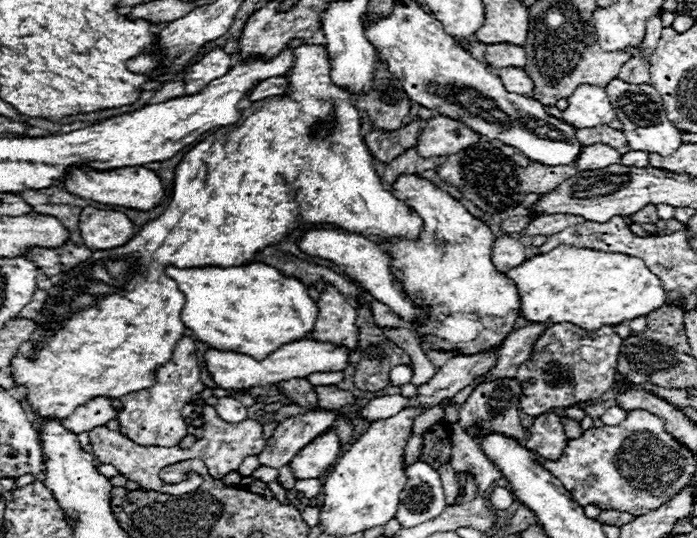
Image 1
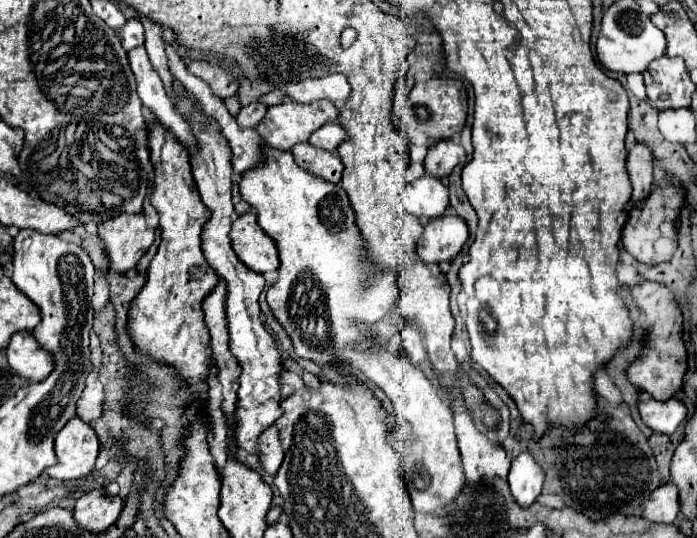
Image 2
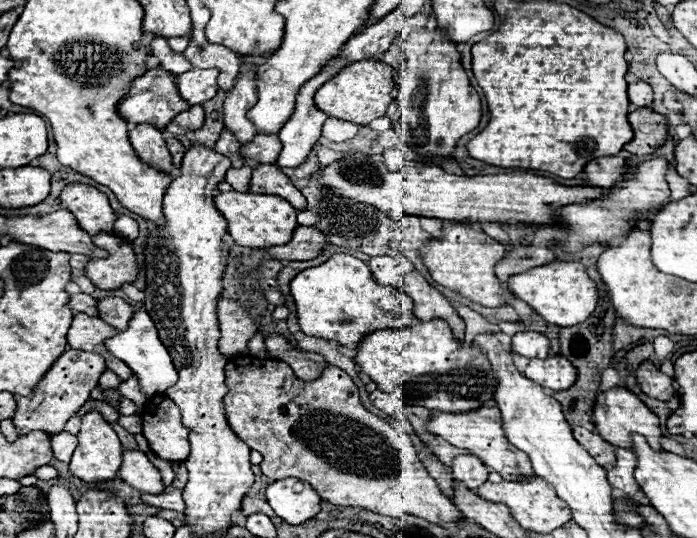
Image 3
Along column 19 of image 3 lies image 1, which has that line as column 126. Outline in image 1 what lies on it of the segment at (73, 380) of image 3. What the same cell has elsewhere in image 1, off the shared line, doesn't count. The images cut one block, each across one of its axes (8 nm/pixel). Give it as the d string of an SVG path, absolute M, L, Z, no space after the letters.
M184 336L170 358L168 364L156 370L156 384L146 388L144 392L134 392L124 396L122 400L112 400L114 406L122 408L118 414L118 422L122 426L122 434L126 434L132 442L140 446L176 446L188 434L188 424L182 418L182 408L190 402L192 394L206 390L200 380L200 366L196 358L196 342L190 336Z

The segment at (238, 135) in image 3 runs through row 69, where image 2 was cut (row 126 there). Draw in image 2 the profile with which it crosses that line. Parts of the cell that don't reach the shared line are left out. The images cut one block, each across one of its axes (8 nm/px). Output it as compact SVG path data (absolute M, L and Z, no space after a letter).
M252 102L248 106L244 106L238 116L236 116L236 122L242 126L242 128L256 128L260 124L260 120L264 118L268 106L262 104L262 102Z

